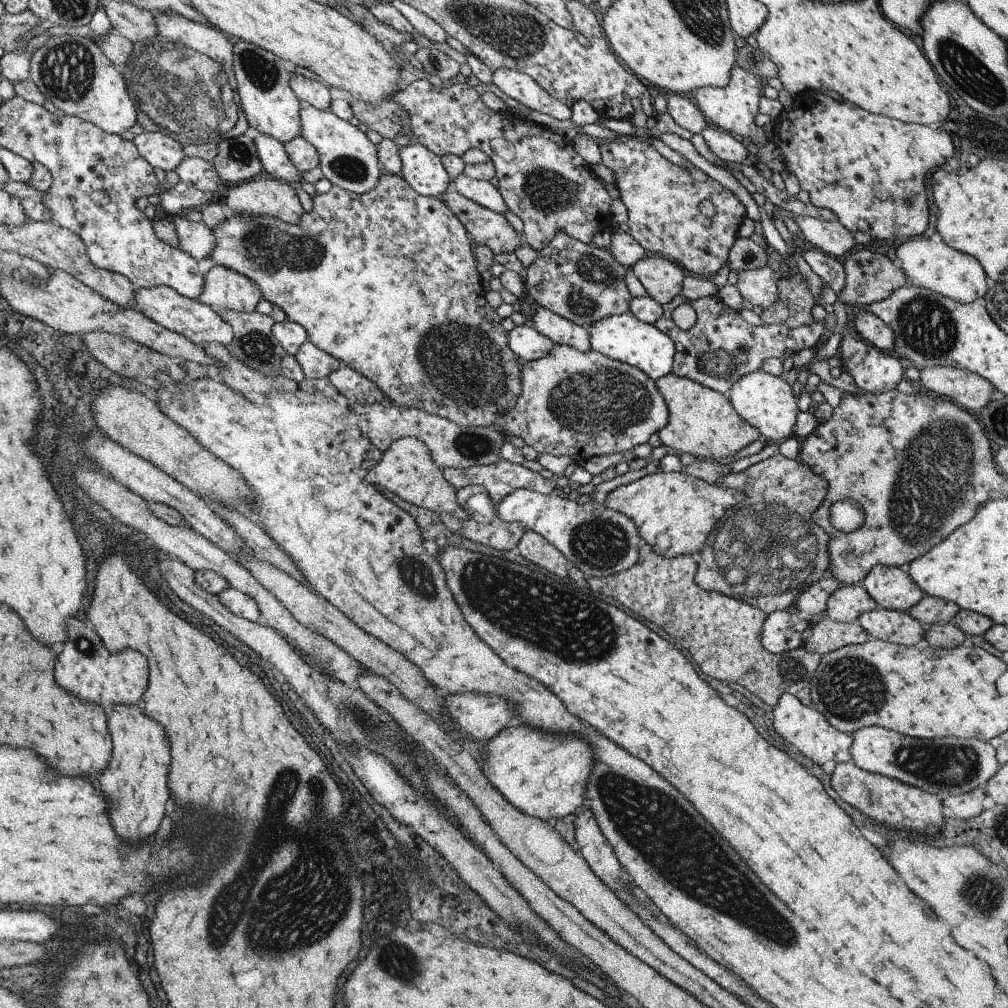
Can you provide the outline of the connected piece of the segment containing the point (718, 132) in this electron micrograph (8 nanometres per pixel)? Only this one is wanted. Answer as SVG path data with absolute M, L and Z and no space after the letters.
M713 125L706 127L701 134L710 150L726 162L742 164L741 162L753 151L745 141L740 142L740 138L736 140L728 131Z

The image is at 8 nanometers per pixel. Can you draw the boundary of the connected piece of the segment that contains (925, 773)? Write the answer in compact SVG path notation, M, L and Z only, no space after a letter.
M876 725L858 729L852 736L853 741L849 751L856 766L871 773L895 778L941 797L969 793L976 787L984 788L985 784L1001 767L997 759L996 749L989 741L981 741L977 738L945 737L938 740L919 739Z

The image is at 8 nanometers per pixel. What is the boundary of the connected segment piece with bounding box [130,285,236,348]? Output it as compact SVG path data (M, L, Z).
M164 285L152 288L141 287L136 290L130 307L142 311L142 314L153 319L160 326L182 334L195 345L205 346L208 343L220 343L228 348L236 336L233 333L233 327L218 314L218 310L198 299L188 298L177 290Z

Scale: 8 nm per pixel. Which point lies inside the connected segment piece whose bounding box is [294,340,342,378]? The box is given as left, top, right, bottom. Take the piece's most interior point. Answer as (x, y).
(315, 363)

